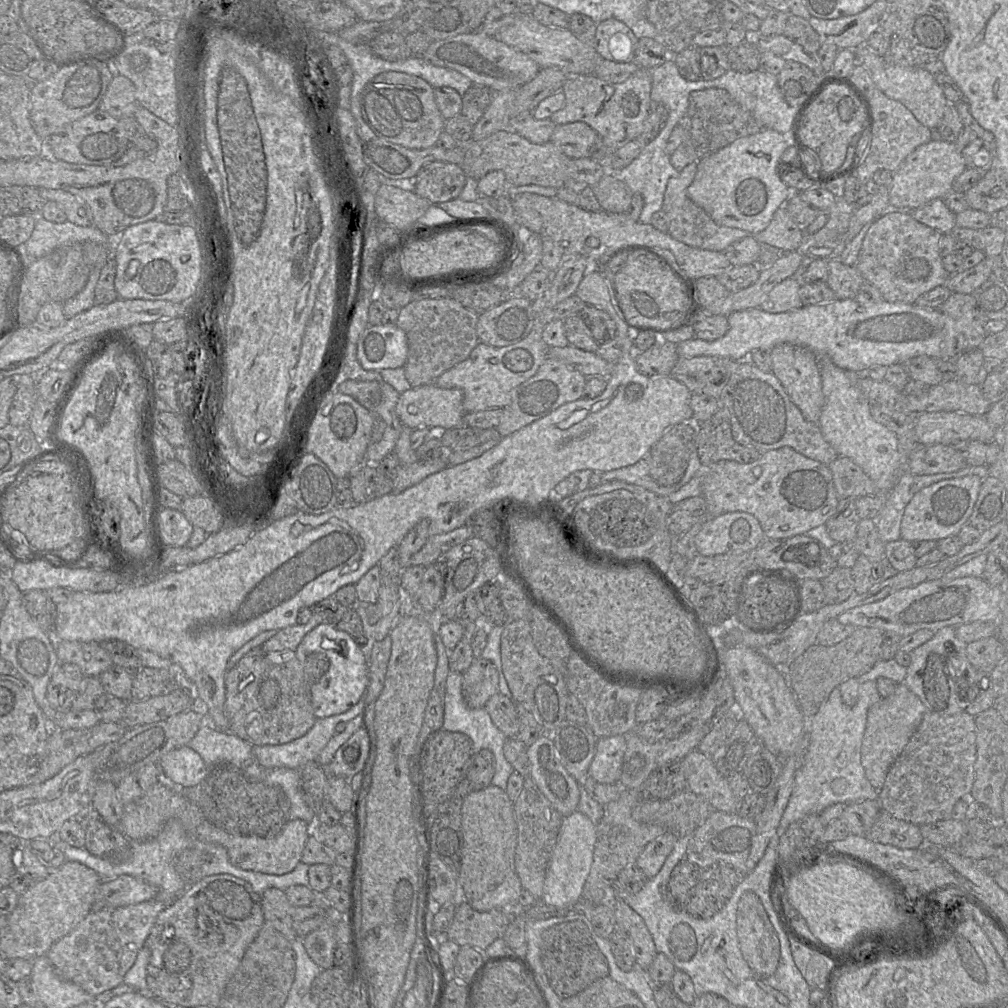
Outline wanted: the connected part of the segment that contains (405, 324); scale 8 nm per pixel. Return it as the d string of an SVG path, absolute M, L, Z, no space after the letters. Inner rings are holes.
M434 298L415 300L399 310L396 325L401 328L408 340L408 356L404 368L405 377L411 387L435 384L435 380L443 372L465 360L479 343L476 333L478 314L465 308L452 298Z

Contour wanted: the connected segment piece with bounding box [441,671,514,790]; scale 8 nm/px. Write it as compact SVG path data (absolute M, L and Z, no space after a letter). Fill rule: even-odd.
M450 671L447 676L444 696L444 721L441 729L466 734L473 742L474 751L480 751L482 749L490 750L495 757L495 773L491 780L491 785L505 790L508 778L514 771L514 768L507 761L503 751L508 737L496 727L485 707L471 709L467 706L462 694L462 674Z

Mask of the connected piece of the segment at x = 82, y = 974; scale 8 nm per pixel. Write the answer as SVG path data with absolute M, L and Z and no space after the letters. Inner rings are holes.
M150 900L125 907L91 911L71 933L56 942L46 955L61 978L97 997L124 983L124 977L144 947L159 913L166 908L165 904Z

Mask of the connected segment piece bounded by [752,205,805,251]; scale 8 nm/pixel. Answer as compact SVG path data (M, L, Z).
M783 205L774 212L765 229L752 235L759 243L767 243L783 251L796 251L804 234L805 230L792 220Z

